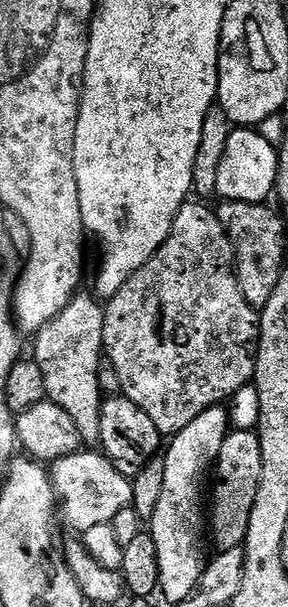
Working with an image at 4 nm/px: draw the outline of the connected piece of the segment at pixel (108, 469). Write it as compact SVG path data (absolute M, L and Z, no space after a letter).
M82 449L73 455L56 459L51 464L51 478L64 522L66 519L78 533L87 532L95 525L112 524L114 517L133 502L130 476L105 458L104 454L93 449Z

